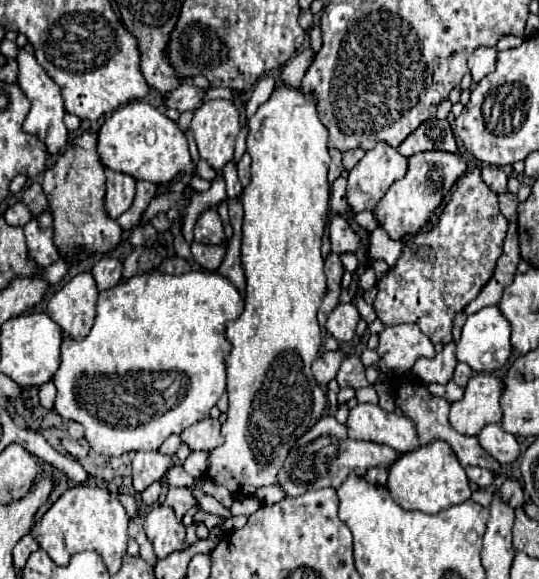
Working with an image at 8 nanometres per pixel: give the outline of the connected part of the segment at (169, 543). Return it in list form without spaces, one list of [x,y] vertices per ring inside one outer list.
[[[158,505],[150,513],[146,513],[144,529],[146,529],[150,543],[154,545],[154,553],[158,559],[164,559],[174,551],[184,549],[186,527],[182,519],[174,515],[172,507]]]

